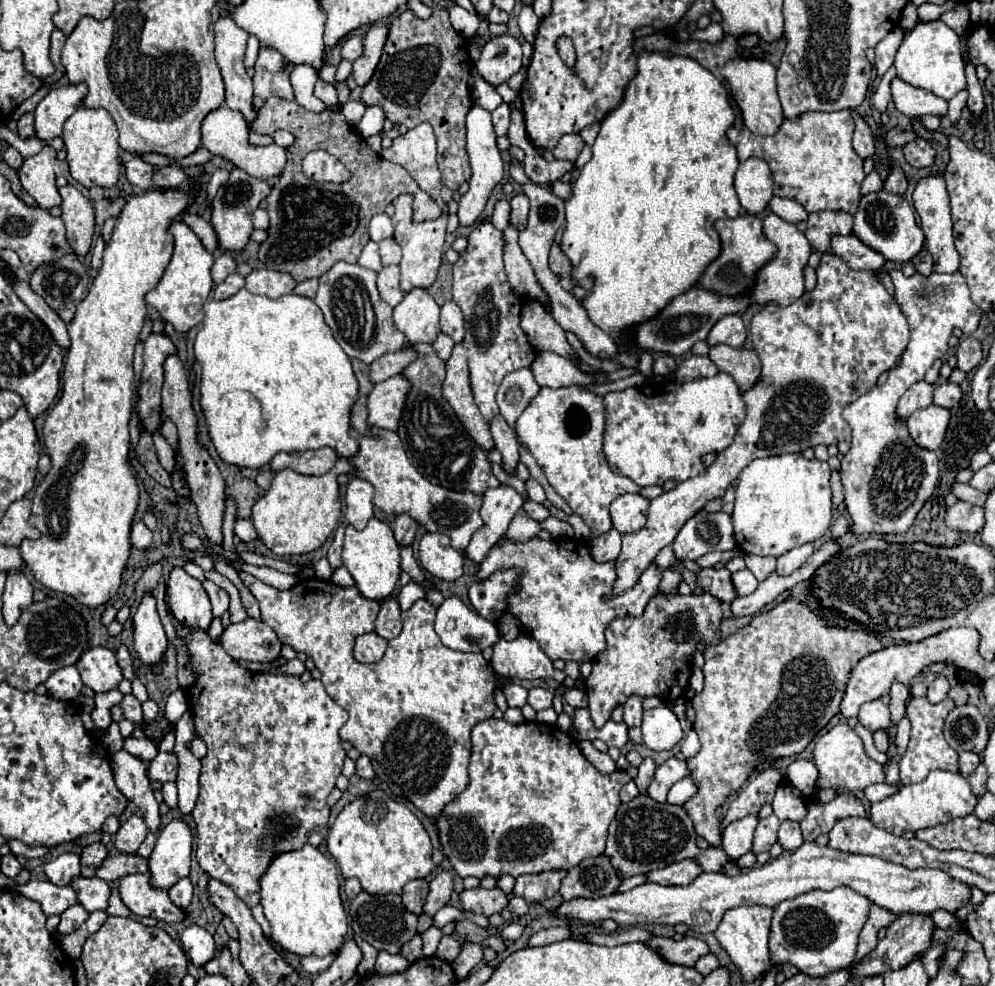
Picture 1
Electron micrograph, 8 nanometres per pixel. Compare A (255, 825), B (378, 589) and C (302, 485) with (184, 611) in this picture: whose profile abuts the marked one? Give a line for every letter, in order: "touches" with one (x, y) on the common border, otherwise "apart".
A: touches (198, 627)
B: apart
C: apart

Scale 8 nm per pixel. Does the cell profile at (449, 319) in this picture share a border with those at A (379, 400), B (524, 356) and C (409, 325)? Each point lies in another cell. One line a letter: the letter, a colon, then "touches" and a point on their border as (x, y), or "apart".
A: apart
B: touches (463, 318)
C: touches (439, 319)

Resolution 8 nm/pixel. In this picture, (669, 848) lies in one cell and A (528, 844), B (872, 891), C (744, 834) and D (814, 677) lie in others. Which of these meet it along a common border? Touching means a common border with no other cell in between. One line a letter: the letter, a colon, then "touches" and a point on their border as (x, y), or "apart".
A: touches (607, 828)
B: touches (712, 872)
C: touches (727, 853)
D: touches (689, 818)

